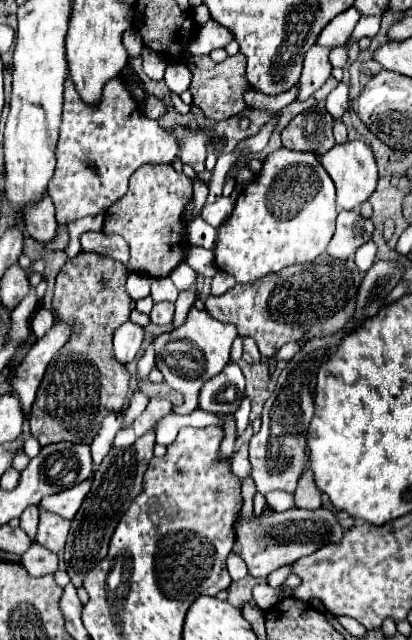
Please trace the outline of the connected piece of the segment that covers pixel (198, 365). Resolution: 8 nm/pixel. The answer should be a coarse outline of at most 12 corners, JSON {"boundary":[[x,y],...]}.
{"boundary":[[189,309],[153,339],[157,369],[197,409],[199,389],[229,363],[235,325]]}

